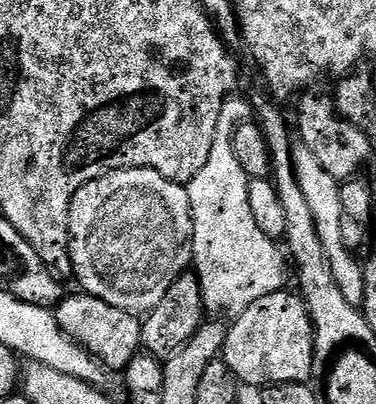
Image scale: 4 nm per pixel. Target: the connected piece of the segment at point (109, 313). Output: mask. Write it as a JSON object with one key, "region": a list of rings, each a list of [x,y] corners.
{"region":[[[76,294],[70,299],[62,298],[56,304],[55,314],[58,326],[77,346],[84,347],[85,352],[100,363],[102,368],[109,370],[110,367],[117,373],[124,372],[125,366],[142,350],[142,320],[134,312],[115,309],[93,295]]]}

